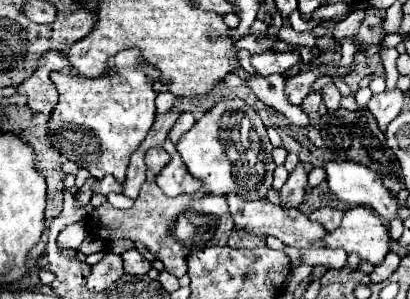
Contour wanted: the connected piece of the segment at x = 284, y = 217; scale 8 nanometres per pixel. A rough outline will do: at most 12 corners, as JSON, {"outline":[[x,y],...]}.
{"outline":[[228,197],[236,229],[298,249],[322,247],[320,223],[298,209]]}

